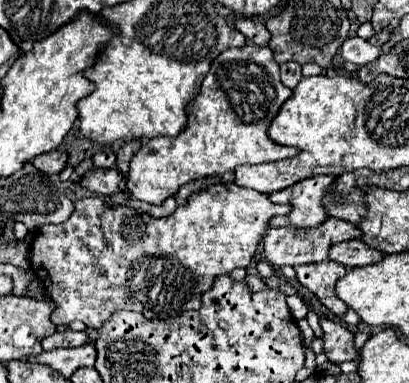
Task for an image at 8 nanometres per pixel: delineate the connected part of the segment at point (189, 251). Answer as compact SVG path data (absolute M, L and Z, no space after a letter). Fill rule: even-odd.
M234 182L208 186L192 194L186 204L166 218L154 218L128 206L108 208L98 196L80 198L66 222L40 228L32 242L32 270L42 278L50 300L56 304L50 316L54 324L82 320L98 330L116 310L134 310L146 318L172 318L186 310L198 310L202 294L210 290L216 276L230 274L234 268L246 268L268 220L288 212L290 204L272 204L266 194L240 188Z

